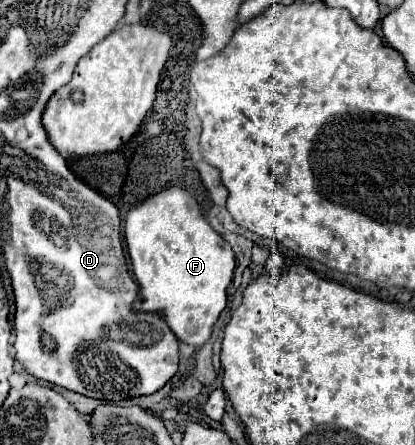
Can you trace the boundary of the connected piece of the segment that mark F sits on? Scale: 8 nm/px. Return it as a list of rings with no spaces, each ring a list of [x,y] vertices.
[[[179,185],[161,189],[159,193],[149,195],[143,203],[131,207],[123,219],[123,229],[131,267],[139,283],[141,311],[163,315],[179,341],[195,347],[205,345],[211,339],[215,321],[227,305],[227,287],[235,269],[235,255],[231,245],[207,223],[195,197]]]

